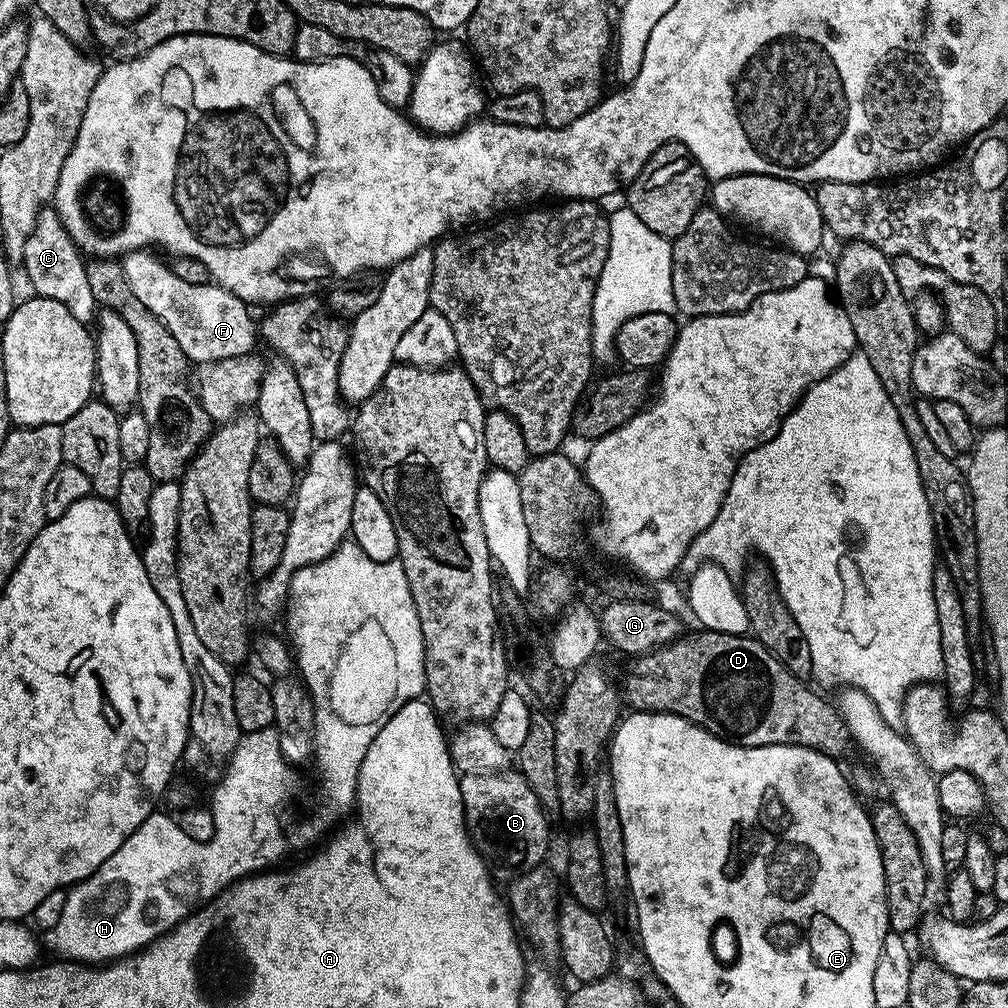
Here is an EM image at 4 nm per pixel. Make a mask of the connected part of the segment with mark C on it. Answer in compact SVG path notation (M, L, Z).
M55 207L41 208L34 230L30 238L26 238L22 271L28 275L33 288L31 291L35 295L54 298L54 302L62 302L62 306L66 306L66 310L70 310L70 314L74 314L78 322L86 325L93 323L98 305L90 290L90 282L86 279L86 260L62 226Z

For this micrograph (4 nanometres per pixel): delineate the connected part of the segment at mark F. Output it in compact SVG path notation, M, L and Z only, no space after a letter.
M141 250L129 252L127 256L123 257L122 263L126 270L126 279L130 281L134 295L146 305L146 310L154 313L170 330L170 334L174 334L174 339L178 342L178 346L182 346L182 350L188 355L189 361L202 365L210 360L249 355L255 349L252 347L258 344L258 324L254 316L252 320L251 314L248 313L251 312L249 305L215 282L209 282L202 286L182 282L182 278L178 278L178 274L174 274L171 267L167 263L163 264L155 254L157 255L152 250Z

